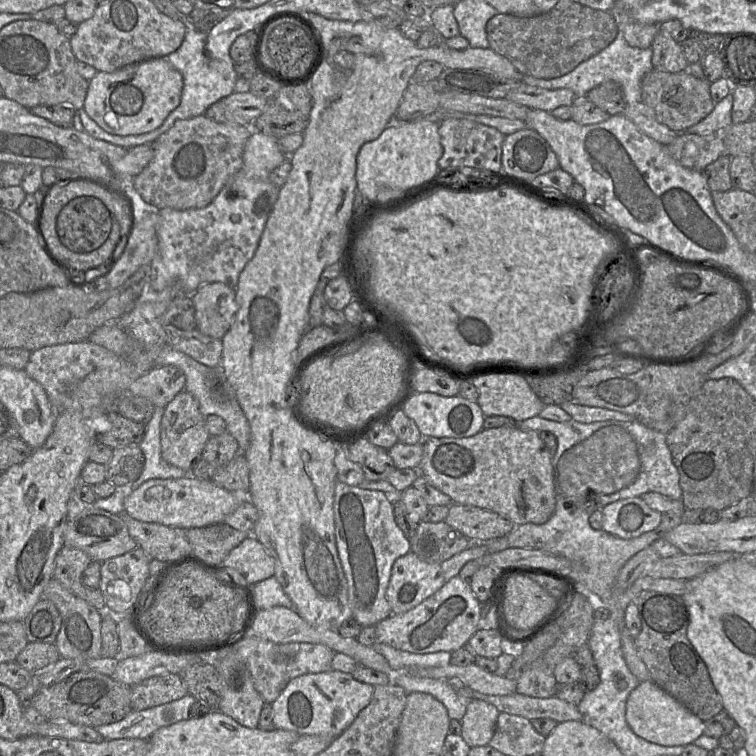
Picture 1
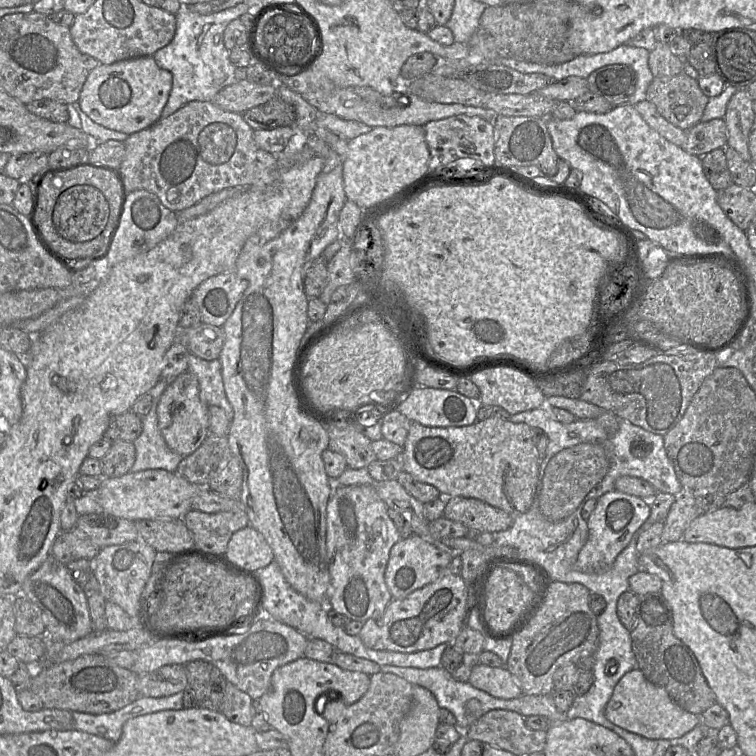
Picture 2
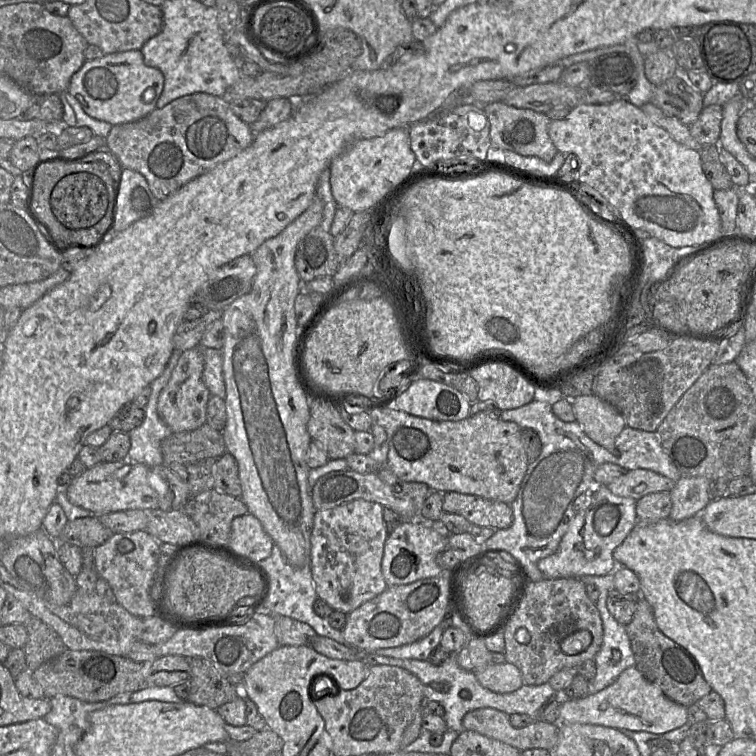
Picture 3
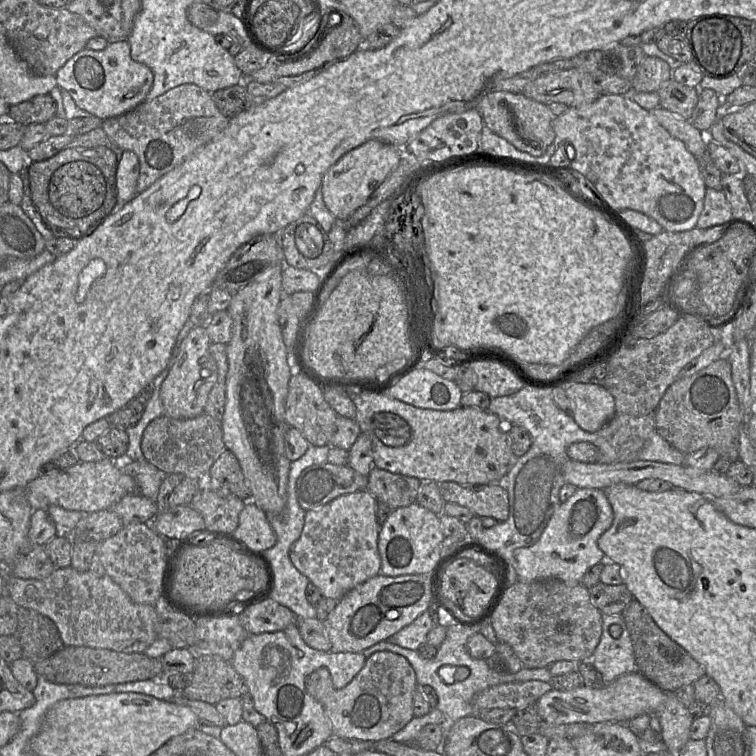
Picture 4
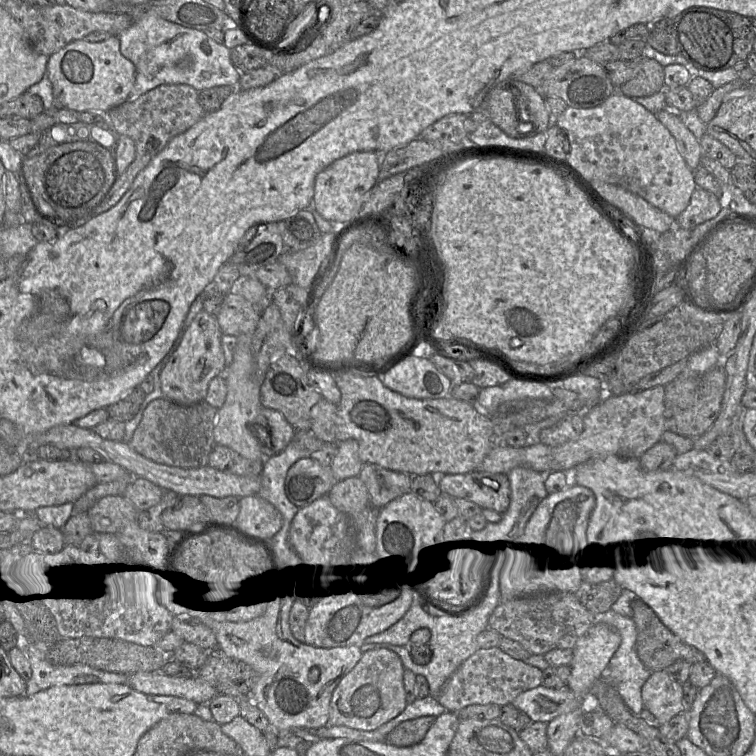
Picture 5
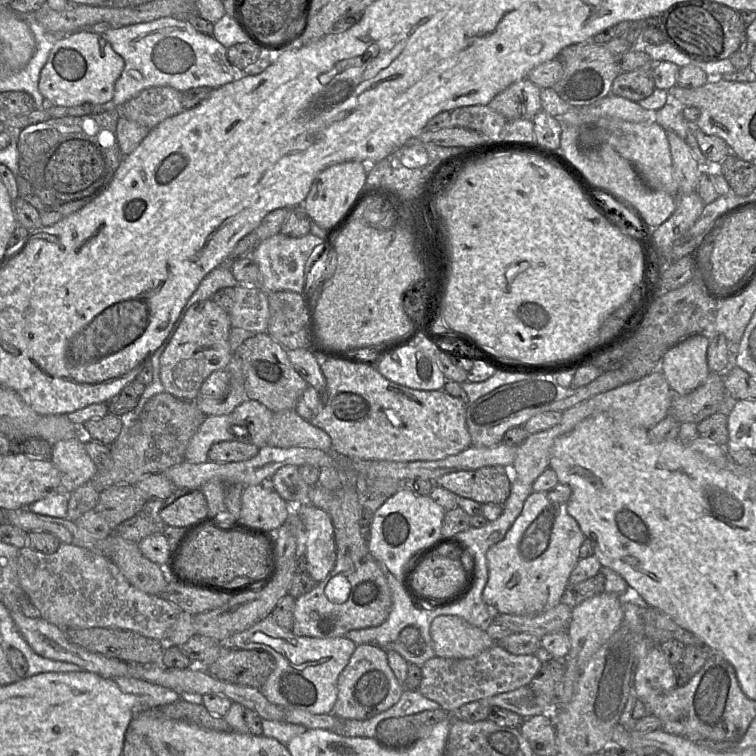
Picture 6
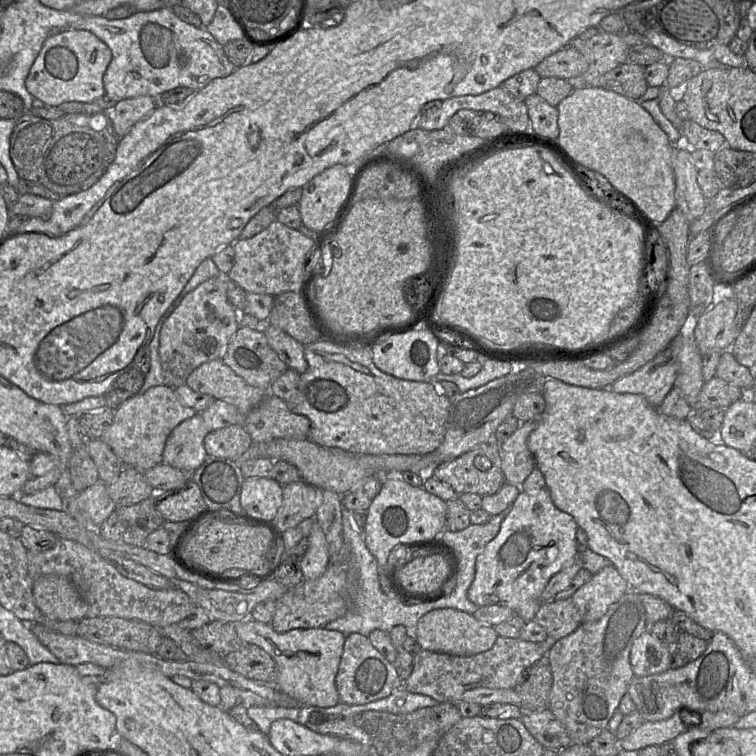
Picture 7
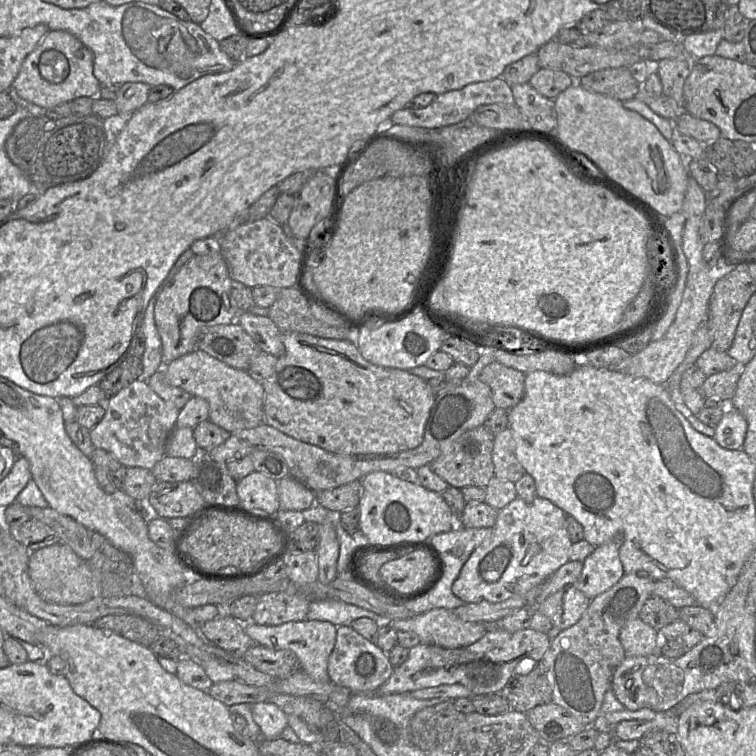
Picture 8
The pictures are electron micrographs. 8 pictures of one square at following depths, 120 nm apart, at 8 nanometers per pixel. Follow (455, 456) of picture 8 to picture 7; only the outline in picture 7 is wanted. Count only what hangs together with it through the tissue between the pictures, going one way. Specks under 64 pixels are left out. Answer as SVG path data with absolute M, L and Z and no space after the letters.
M494 439L476 446L455 459L437 465L426 474L431 474L438 480L449 484L458 495L464 493L475 493L482 497L491 495L496 493L506 482L502 470L500 444Z

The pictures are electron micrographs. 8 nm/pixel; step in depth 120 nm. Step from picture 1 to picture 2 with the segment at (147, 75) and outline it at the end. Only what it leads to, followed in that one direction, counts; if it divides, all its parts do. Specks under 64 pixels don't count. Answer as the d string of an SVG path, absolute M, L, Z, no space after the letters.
M152 56L109 65L99 64L88 72L78 103L83 112L97 124L131 135L161 119L172 84L171 72L160 68Z

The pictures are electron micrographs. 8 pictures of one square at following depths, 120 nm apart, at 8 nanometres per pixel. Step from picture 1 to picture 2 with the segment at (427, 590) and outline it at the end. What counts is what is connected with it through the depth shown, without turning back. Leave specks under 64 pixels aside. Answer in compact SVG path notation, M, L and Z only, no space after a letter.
M416 534L401 538L390 550L385 571L385 582L393 599L404 598L413 591L437 581L448 573L451 560L451 555Z

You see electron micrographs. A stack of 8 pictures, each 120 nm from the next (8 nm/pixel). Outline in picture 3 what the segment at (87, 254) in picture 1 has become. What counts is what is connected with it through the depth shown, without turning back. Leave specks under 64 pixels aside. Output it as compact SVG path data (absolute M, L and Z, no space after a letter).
M98 150L74 160L50 159L34 171L32 214L49 232L59 252L77 247L96 249L112 228L123 167L109 151Z

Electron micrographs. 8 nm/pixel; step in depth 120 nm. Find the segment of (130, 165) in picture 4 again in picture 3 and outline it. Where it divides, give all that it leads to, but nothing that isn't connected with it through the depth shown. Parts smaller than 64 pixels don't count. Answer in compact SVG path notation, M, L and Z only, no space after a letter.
M123 168L117 191L114 222L106 238L112 238L135 222L150 216L159 202L142 174Z

